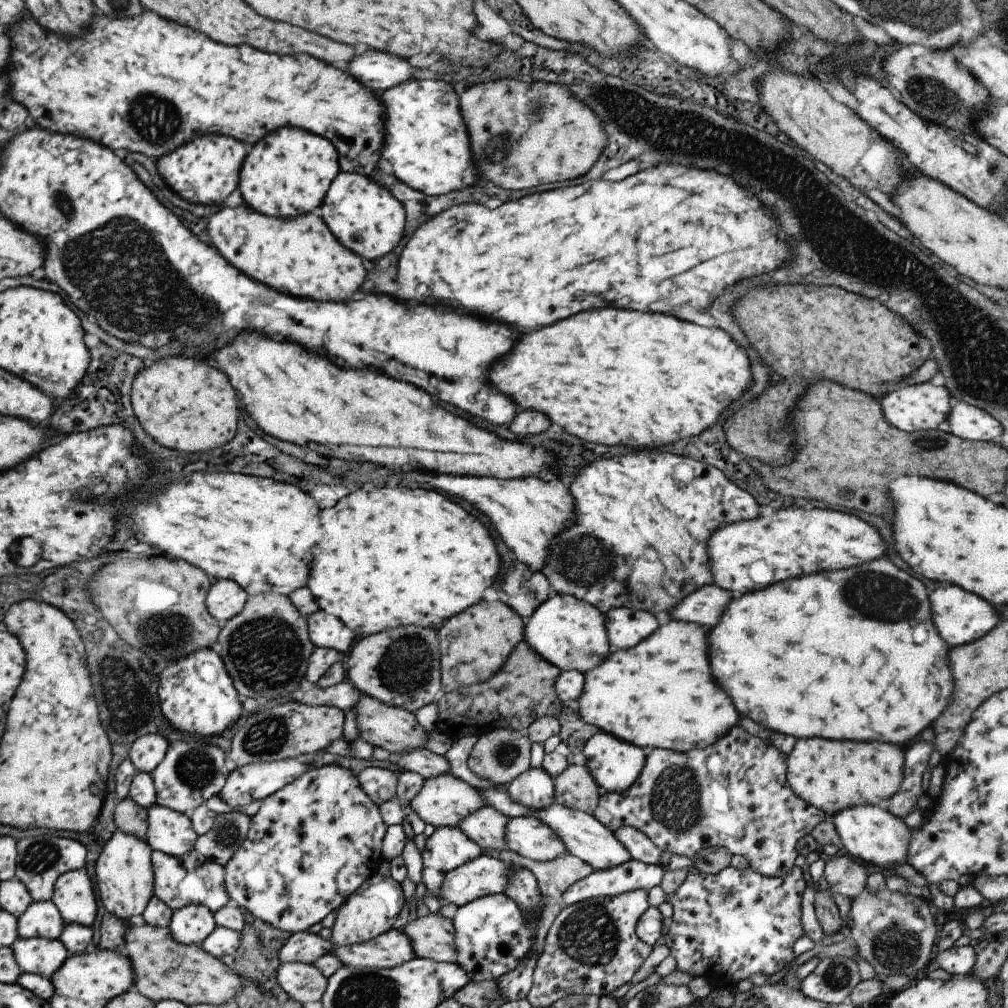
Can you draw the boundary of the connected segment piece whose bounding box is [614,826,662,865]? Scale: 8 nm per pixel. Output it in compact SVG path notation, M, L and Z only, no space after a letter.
M619 826L614 830L614 835L629 852L631 859L649 865L659 865L662 852L639 830L631 826Z

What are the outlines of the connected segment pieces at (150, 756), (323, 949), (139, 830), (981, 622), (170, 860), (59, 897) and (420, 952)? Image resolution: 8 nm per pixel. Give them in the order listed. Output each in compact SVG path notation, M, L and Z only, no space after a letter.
M147 734L138 738L129 749L128 759L137 773L150 772L163 760L168 742L159 734Z
M308 931L290 933L289 938L279 949L281 963L312 963L331 950L330 939L320 937Z
M129 797L123 798L121 802L116 801L115 808L113 808L113 822L117 830L145 841L146 809L137 806Z
M939 586L935 588L929 598L929 610L931 610L931 620L933 626L943 642L947 642L949 647L969 644L974 640L979 640L985 636L989 630L993 630L999 624L998 612L993 612L993 606L983 598L977 598L963 588L957 586Z
M191 849L181 857L169 856L157 850L150 851L152 868L152 894L171 910L179 910L187 904L202 904L215 914L231 900L223 888L223 867Z
M84 867L60 874L54 882L50 901L64 923L91 927L97 906Z
M428 913L406 922L400 930L407 936L415 957L438 963L455 963L455 942L451 920Z

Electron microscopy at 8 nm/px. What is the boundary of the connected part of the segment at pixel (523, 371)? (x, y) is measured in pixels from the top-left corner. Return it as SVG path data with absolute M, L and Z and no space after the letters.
M617 308L579 312L565 320L543 326L535 332L523 334L521 342L517 340L505 356L501 356L499 360L495 360L491 364L491 368L487 372L487 382L497 392L509 396L519 408L541 412L543 416L549 418L551 424L561 426L567 434L573 434L585 442L595 442L595 444L605 444L605 446L619 444L619 446L627 446L627 448L651 448L651 446L661 446L661 444L679 440L679 438L675 438L675 434L685 434L685 436L699 434L701 430L705 430L707 426L717 422L722 410L738 400L749 388L749 384L753 384L751 370L749 370L749 358L747 358L745 350L741 346L737 346L737 342L733 342L733 338L727 332L721 332L721 328L715 326L701 328L701 326L681 322L681 319L677 320L677 318L665 316L665 314L641 314L641 312L627 312L627 310L617 310Z

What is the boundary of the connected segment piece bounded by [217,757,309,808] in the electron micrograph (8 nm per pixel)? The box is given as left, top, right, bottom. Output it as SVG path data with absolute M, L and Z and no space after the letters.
M301 757L300 760L288 758L287 760L278 760L273 762L251 763L245 766L236 767L226 775L225 784L219 790L217 795L219 800L223 801L229 807L245 806L253 800L263 800L266 796L273 794L285 784L293 782L297 776L305 774L309 769L307 766L307 757Z

